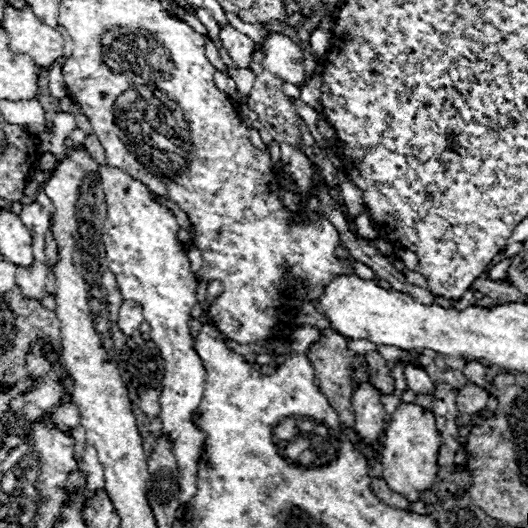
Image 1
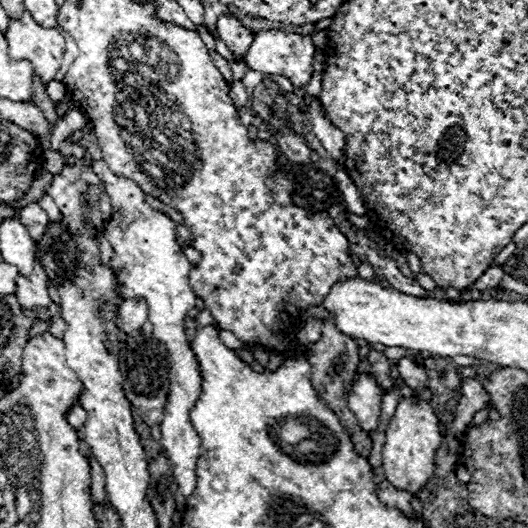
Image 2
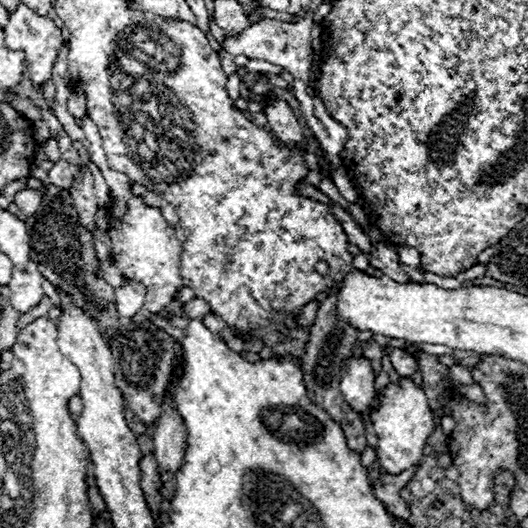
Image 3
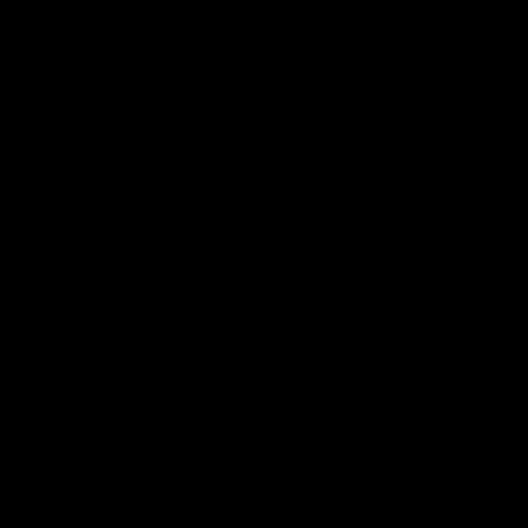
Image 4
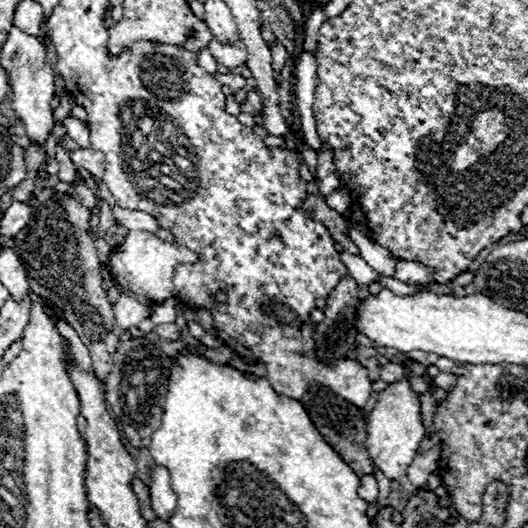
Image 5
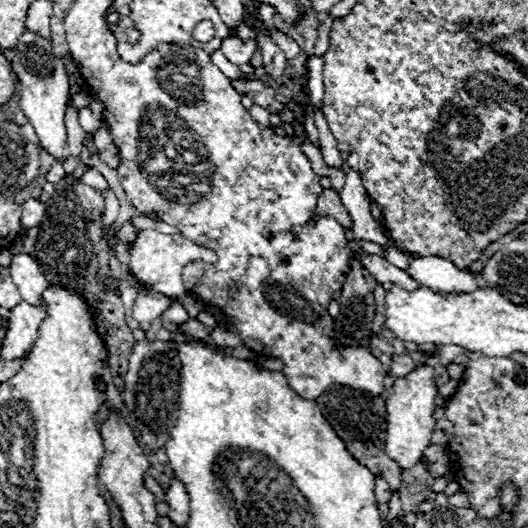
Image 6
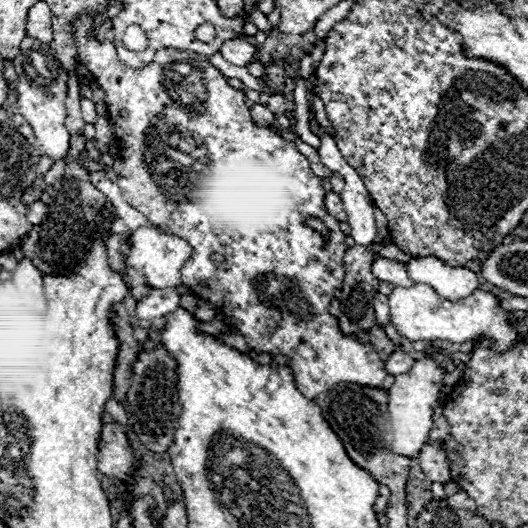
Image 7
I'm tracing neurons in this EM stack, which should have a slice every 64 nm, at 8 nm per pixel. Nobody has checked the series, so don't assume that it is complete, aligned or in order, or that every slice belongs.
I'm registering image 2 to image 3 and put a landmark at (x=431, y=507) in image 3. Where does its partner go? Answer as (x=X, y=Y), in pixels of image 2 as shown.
(x=441, y=516)

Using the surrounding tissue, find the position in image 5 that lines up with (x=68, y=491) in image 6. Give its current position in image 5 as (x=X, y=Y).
(x=54, y=494)

